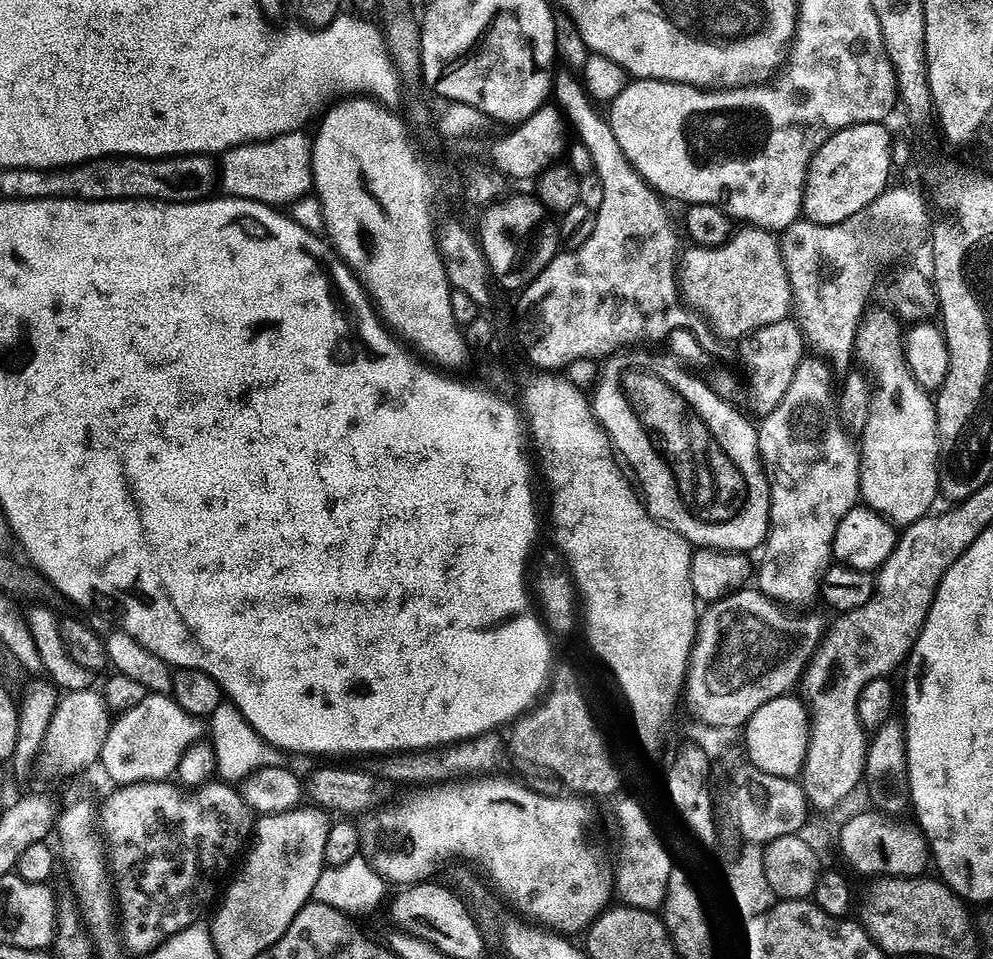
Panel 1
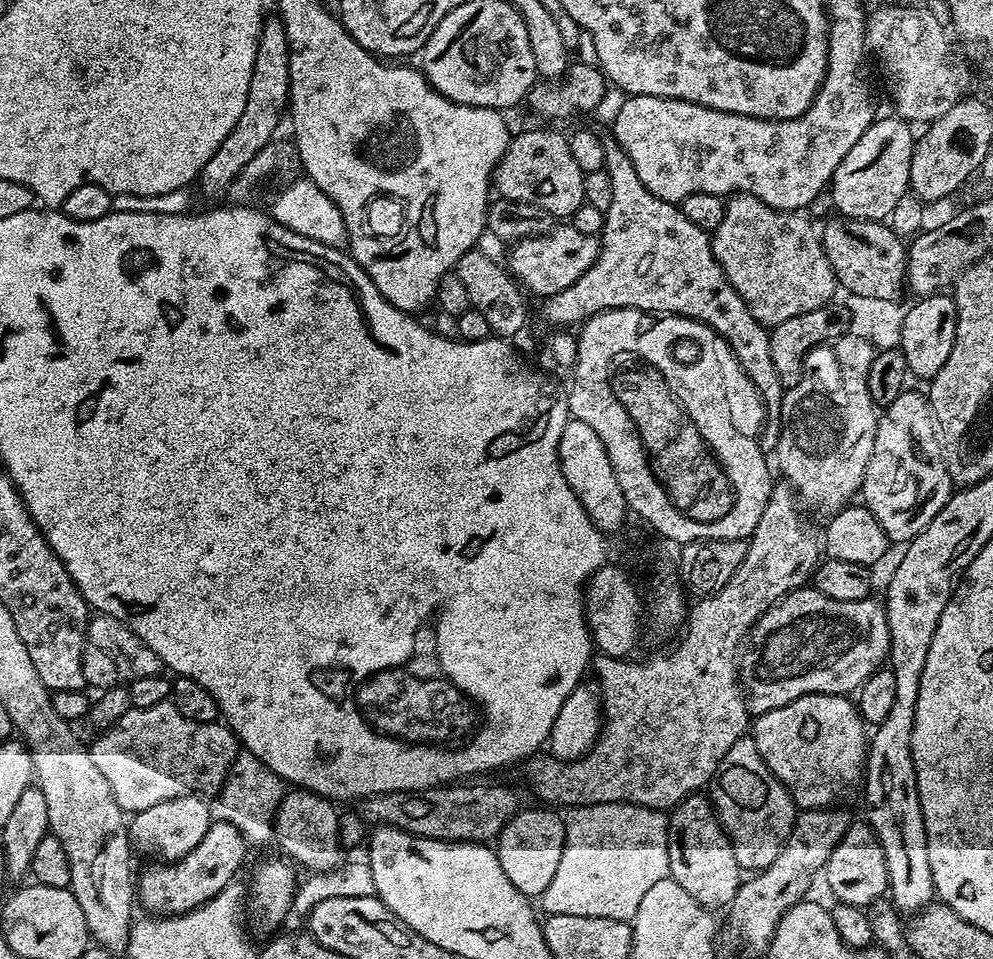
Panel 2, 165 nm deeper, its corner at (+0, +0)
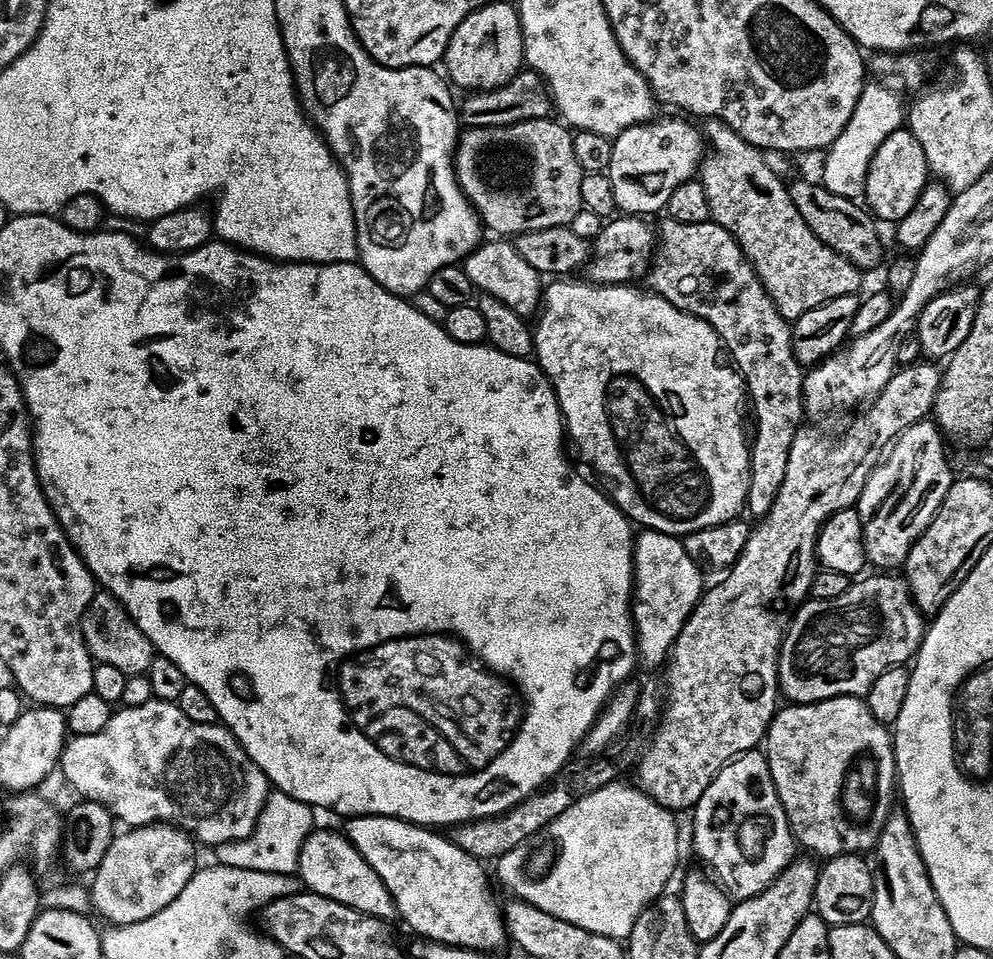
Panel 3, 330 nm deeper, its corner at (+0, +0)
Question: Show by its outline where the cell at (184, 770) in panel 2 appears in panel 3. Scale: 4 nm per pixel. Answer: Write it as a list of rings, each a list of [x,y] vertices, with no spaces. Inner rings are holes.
[[[155,698],[142,706],[134,706],[133,708],[121,707],[119,710],[113,711],[109,721],[106,722],[105,728],[96,734],[86,734],[85,736],[73,735],[64,745],[64,749],[60,755],[58,772],[59,775],[64,775],[65,782],[77,792],[77,797],[93,800],[102,806],[106,806],[112,811],[113,817],[115,817],[119,823],[121,820],[121,825],[175,824],[177,828],[183,828],[185,832],[195,837],[201,845],[204,843],[210,844],[210,846],[217,846],[222,843],[230,842],[231,840],[247,839],[254,830],[259,812],[263,808],[264,800],[267,799],[270,793],[270,781],[268,777],[265,776],[261,768],[257,768],[255,762],[244,753],[243,746],[232,737],[232,733],[229,732],[223,724],[219,722],[215,724],[190,722],[190,718],[186,718],[186,714],[182,714],[179,703],[171,700],[157,700]]]

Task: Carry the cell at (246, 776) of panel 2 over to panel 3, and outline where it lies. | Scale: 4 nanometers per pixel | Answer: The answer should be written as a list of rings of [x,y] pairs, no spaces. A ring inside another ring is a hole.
[[[274,790],[264,800],[256,826],[245,840],[231,840],[215,847],[215,861],[226,866],[246,870],[263,870],[266,873],[291,875],[299,867],[302,842],[313,831],[315,811],[311,805],[294,799],[292,795]]]

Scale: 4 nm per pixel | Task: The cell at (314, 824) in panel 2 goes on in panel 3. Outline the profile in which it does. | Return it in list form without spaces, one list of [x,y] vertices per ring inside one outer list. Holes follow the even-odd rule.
[[[319,828],[311,831],[302,842],[298,876],[303,887],[322,898],[330,898],[367,916],[376,916],[381,922],[393,919],[396,916],[396,904],[382,878],[374,874],[370,862],[366,862],[366,858],[358,854],[358,850],[344,837],[343,831],[331,832],[328,828]]]

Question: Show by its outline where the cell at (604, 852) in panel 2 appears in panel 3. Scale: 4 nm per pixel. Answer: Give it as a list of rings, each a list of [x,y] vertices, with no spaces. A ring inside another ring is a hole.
[[[624,783],[602,786],[602,790],[594,790],[594,794],[578,798],[574,806],[562,810],[562,814],[554,818],[550,833],[556,839],[556,846],[554,845],[554,859],[547,872],[529,878],[526,875],[526,856],[520,848],[497,856],[494,861],[496,876],[512,891],[509,893],[538,906],[538,910],[546,910],[546,914],[554,914],[554,918],[562,918],[562,922],[570,922],[570,926],[582,926],[582,930],[590,930],[590,934],[602,934],[606,938],[627,941],[641,910],[667,889],[664,887],[680,856],[680,832],[672,817],[675,816],[673,809],[663,808],[654,802],[654,798],[637,788],[635,783]]]

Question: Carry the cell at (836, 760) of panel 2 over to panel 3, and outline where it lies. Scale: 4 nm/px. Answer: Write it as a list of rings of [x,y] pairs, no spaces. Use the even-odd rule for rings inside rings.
[[[835,696],[834,698],[819,700],[813,704],[789,703],[784,707],[781,707],[776,715],[772,717],[772,721],[768,727],[766,737],[768,748],[766,747],[766,755],[768,757],[768,765],[770,766],[770,774],[774,778],[774,786],[778,790],[778,798],[786,810],[786,818],[792,831],[793,841],[799,847],[801,844],[806,851],[813,852],[813,854],[808,854],[811,854],[813,857],[820,856],[819,858],[864,854],[867,853],[867,848],[868,851],[875,849],[882,826],[886,822],[889,812],[893,811],[894,808],[892,796],[894,800],[898,792],[896,759],[894,758],[894,750],[892,749],[891,731],[882,722],[878,722],[878,718],[874,718],[874,714],[870,714],[867,703],[859,696]]]

